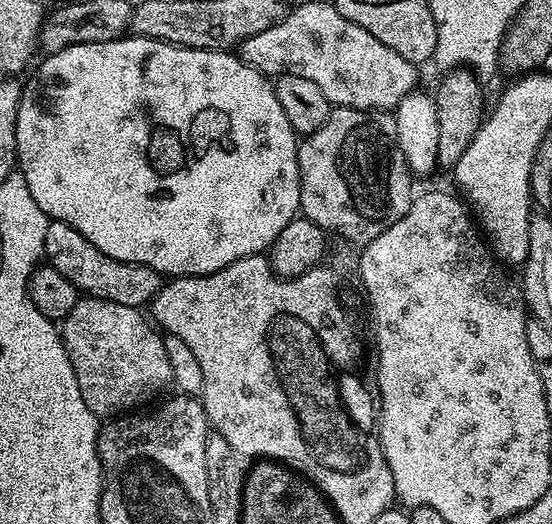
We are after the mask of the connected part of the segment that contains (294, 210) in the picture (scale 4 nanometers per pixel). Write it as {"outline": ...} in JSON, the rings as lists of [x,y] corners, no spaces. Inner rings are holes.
{"outline":[[[129,34],[127,37],[121,37],[114,41],[70,45],[58,53],[41,58],[41,60],[40,68],[36,72],[34,72],[35,70],[31,72],[31,75],[33,74],[32,80],[23,84],[24,92],[18,105],[18,153],[16,154],[18,171],[19,174],[26,177],[26,185],[30,197],[34,197],[34,205],[38,209],[42,209],[42,213],[46,213],[49,220],[65,223],[74,229],[78,229],[78,233],[82,233],[82,237],[86,237],[86,241],[90,241],[90,245],[98,245],[98,249],[102,249],[102,253],[106,253],[106,257],[114,257],[123,263],[146,265],[158,272],[161,277],[209,275],[210,273],[218,273],[218,269],[226,269],[226,265],[230,265],[242,257],[267,252],[271,248],[272,242],[278,237],[278,233],[282,233],[282,229],[286,229],[286,225],[290,225],[290,221],[297,218],[300,211],[298,136],[295,129],[290,125],[290,120],[287,119],[285,111],[282,110],[282,104],[276,96],[273,80],[269,76],[263,75],[258,69],[254,69],[249,63],[245,63],[239,54],[229,53],[228,51],[207,51],[206,49],[194,49],[193,47],[179,47],[173,43],[163,43],[157,39],[147,39],[141,35]]]}

